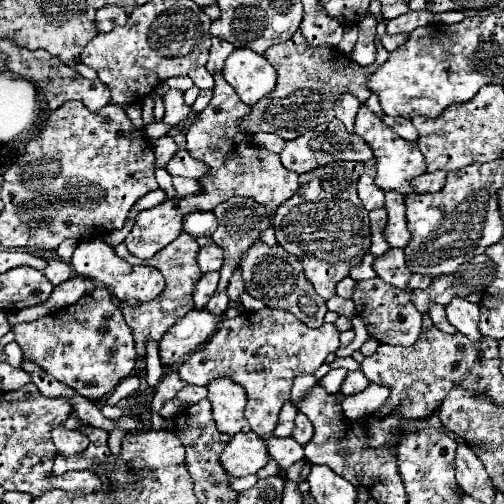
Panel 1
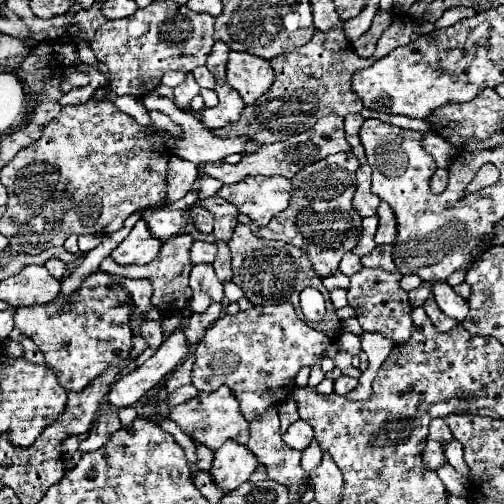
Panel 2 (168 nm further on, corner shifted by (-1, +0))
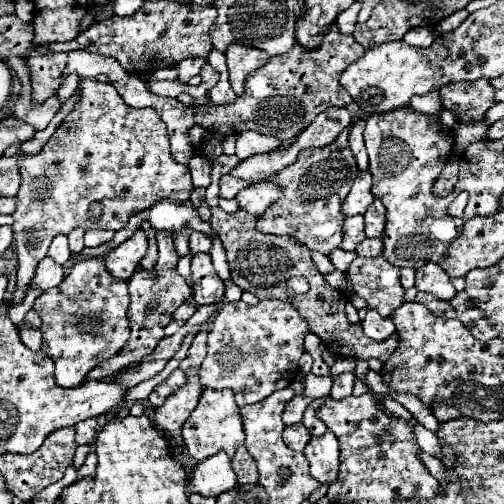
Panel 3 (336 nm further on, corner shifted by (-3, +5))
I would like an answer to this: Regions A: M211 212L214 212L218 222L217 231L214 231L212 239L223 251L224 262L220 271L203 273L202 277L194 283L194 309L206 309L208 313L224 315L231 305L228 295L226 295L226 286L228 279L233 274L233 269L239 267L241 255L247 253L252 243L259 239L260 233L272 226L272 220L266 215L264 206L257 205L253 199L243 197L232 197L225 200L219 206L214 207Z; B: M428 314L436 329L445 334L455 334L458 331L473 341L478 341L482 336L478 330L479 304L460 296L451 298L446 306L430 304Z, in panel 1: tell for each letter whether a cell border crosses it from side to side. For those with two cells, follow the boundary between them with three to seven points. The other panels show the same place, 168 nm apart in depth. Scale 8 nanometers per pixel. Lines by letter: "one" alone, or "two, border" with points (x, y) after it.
A: two, border (219, 271), (220, 277), (217, 286), (205, 304), (205, 308)
B: two, border (445, 306), (446, 319), (456, 330)

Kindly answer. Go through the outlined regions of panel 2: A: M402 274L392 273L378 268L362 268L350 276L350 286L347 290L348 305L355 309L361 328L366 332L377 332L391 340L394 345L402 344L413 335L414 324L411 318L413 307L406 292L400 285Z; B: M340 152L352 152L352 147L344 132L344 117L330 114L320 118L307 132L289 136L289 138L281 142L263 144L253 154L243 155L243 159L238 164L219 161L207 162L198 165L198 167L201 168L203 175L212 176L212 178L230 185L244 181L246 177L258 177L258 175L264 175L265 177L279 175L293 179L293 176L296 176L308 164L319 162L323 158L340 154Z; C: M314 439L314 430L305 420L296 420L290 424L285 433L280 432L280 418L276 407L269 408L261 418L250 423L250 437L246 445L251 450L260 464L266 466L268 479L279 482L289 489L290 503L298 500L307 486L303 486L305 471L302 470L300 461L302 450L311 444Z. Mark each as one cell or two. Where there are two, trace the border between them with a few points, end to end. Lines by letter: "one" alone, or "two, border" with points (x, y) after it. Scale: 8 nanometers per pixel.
A: one
B: one
C: two, border (282, 433), (282, 440), (287, 445), (301, 451)

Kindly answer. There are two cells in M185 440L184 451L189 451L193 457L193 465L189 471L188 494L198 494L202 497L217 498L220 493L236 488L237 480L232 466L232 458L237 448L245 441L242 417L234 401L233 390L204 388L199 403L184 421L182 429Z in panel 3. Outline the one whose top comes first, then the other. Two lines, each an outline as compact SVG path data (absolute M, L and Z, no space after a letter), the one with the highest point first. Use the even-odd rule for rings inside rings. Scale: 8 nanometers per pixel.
M204 388L199 403L196 404L187 421L184 421L182 434L185 440L184 451L189 451L189 455L193 457L193 463L204 461L220 451L224 451L227 456L233 458L237 448L241 447L246 439L233 390Z
M224 451L193 463L195 469L189 471L188 494L217 498L220 493L236 488L237 480L232 466L232 458Z

